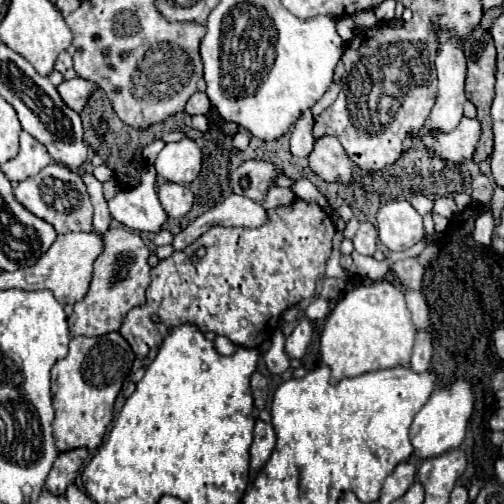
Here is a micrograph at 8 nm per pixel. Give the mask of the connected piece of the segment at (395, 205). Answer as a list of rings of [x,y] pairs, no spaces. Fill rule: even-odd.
[[[406,200],[388,202],[378,210],[378,236],[388,250],[404,252],[424,236],[422,216]]]

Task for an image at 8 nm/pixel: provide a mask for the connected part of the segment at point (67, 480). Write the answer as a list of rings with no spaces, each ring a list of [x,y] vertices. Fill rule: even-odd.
[[[72,448],[60,452],[46,478],[46,490],[52,494],[64,494],[64,488],[76,480],[76,474],[84,466],[86,458],[88,458],[86,448]]]

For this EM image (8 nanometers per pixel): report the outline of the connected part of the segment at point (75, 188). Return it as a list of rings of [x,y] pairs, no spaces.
[[[60,162],[48,164],[36,176],[30,176],[30,178],[22,180],[14,188],[14,194],[16,194],[16,200],[24,208],[28,208],[32,214],[36,214],[42,220],[46,220],[48,224],[52,224],[58,234],[66,234],[66,232],[92,232],[92,228],[94,228],[92,226],[94,208],[92,208],[90,194],[86,190],[84,180],[80,178],[78,172],[70,170],[68,166],[64,166]]]

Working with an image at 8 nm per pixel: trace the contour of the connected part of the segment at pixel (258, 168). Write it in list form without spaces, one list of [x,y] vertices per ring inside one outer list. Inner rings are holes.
[[[246,160],[234,170],[234,178],[230,178],[234,194],[246,196],[258,204],[264,202],[268,190],[274,186],[280,176],[280,168],[274,162],[266,160]]]

